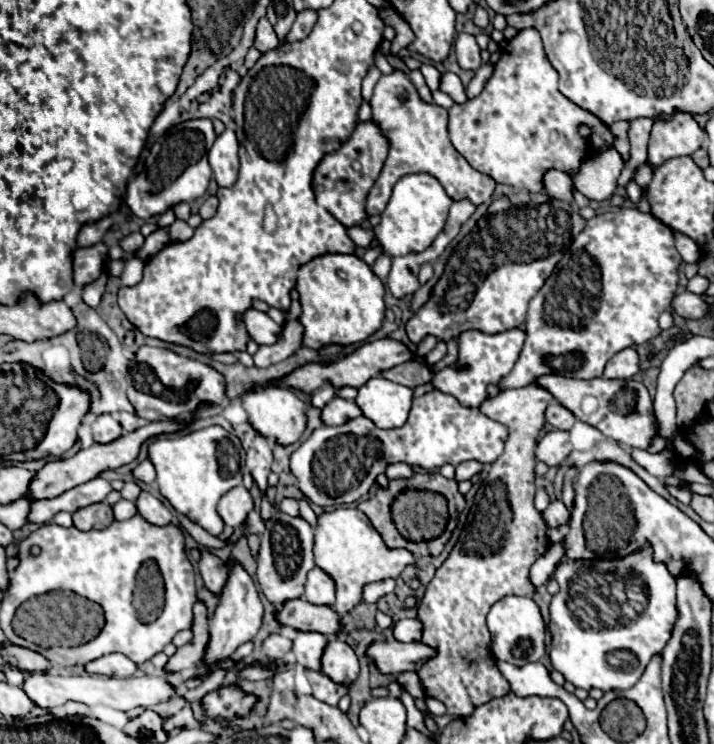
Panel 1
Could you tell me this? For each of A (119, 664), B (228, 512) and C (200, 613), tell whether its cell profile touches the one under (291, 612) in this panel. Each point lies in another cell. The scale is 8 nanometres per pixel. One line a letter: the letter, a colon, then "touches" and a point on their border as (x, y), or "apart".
A: apart
B: apart
C: apart

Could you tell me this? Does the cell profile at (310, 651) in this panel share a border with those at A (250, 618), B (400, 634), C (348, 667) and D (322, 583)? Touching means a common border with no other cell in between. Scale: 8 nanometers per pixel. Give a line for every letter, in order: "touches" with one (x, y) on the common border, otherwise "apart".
A: apart
B: apart
C: touches (322, 655)
D: apart

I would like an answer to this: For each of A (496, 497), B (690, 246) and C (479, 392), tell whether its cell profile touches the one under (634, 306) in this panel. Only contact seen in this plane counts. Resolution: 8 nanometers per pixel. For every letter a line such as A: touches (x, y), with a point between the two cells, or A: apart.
A: touches (512, 388)
B: touches (676, 247)
C: touches (512, 367)

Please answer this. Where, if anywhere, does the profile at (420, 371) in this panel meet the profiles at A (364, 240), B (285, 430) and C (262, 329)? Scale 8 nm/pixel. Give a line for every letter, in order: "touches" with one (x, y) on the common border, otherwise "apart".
A: apart
B: apart
C: apart

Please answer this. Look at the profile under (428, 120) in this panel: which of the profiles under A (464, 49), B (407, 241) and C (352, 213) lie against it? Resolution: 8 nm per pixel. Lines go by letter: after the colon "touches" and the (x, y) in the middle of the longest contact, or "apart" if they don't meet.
A: apart
B: touches (414, 173)
C: touches (382, 165)

